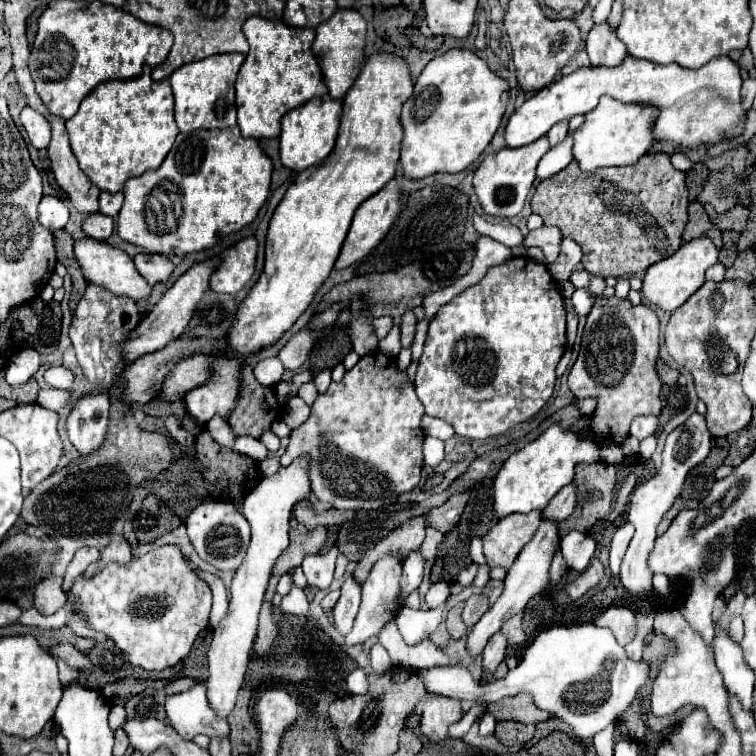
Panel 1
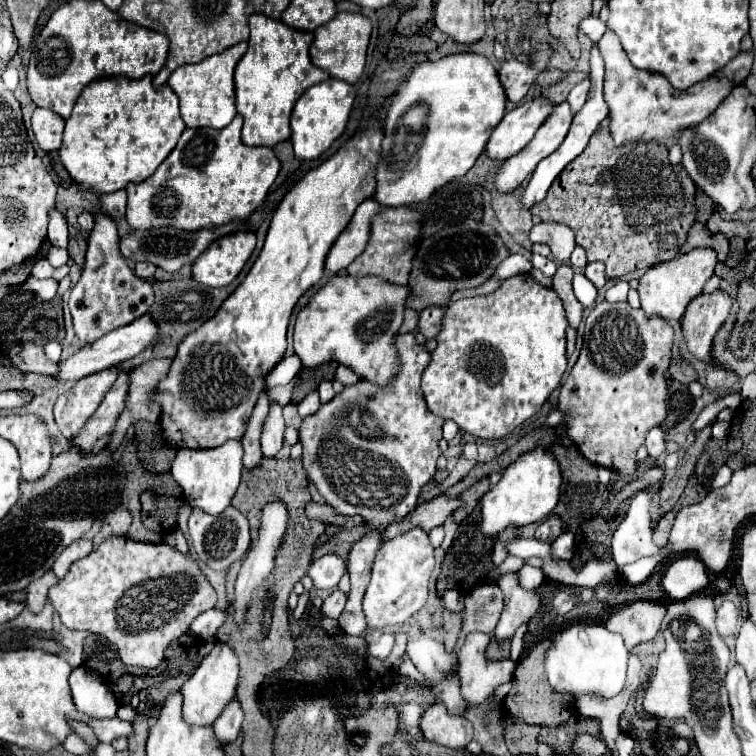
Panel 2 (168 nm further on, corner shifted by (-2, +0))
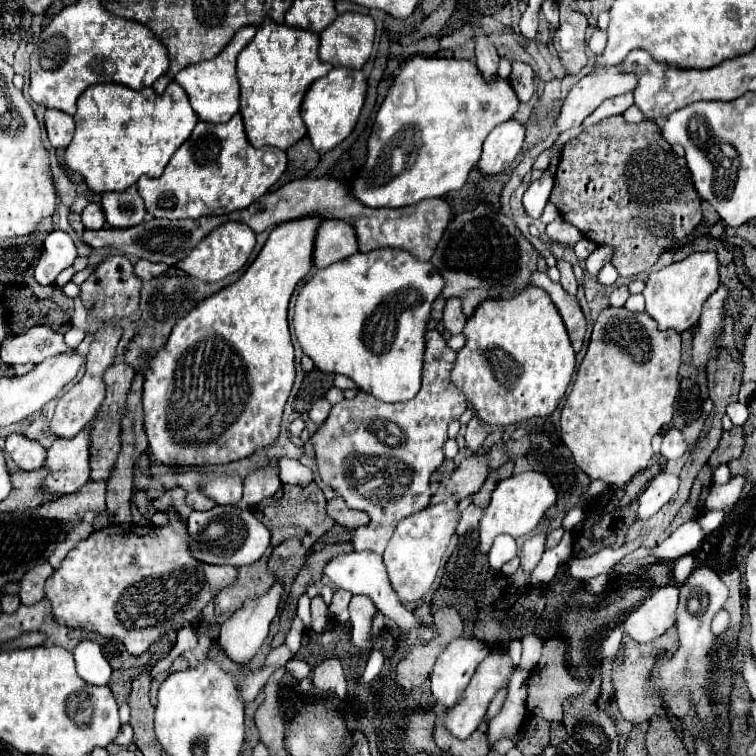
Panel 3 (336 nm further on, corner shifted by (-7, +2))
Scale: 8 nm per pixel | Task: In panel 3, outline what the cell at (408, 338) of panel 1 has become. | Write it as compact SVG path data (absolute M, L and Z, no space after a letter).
M450 298L450 300L446 302L444 314L442 314L442 326L444 326L450 334L460 334L464 324L466 324L466 316L462 314L462 306L460 306L458 298Z

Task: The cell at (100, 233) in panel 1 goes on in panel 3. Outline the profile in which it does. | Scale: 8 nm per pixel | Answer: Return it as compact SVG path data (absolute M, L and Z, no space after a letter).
M90 202L84 212L82 212L82 222L86 226L86 230L100 230L102 224L104 224L104 214L102 214L102 208L94 202Z

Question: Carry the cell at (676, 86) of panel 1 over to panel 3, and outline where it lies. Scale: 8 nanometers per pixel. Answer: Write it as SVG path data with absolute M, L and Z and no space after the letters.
M508 120L496 126L484 142L478 168L484 174L498 174L500 170L504 170L514 162L514 158L524 146L524 138L526 138L526 124L518 120Z

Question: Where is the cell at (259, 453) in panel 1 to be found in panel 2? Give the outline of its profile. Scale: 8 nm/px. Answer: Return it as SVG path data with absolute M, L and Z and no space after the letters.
M227 440L223 446L211 450L181 450L171 464L171 476L183 488L185 500L193 508L201 508L209 514L219 514L231 506L231 498L237 492L243 468L241 458L243 446L239 440Z

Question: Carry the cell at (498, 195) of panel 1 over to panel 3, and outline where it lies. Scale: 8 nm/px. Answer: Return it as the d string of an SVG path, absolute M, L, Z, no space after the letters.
M618 66L584 76L568 92L562 108L558 110L558 116L554 120L556 132L564 134L570 128L578 128L602 100L626 94L630 90L634 90L634 76L622 74Z

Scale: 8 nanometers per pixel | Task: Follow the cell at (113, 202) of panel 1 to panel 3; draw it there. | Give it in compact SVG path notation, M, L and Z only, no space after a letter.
M130 186L124 192L104 192L102 208L108 224L114 228L136 226L146 216L146 208L136 186Z

